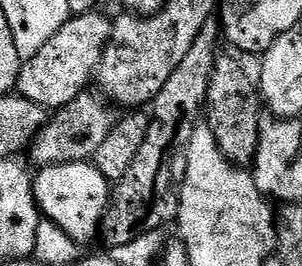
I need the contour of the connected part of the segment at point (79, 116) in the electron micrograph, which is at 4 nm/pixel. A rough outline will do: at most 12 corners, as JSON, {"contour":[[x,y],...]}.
{"contour":[[86,91],[29,145],[35,166],[90,161],[116,113]]}

